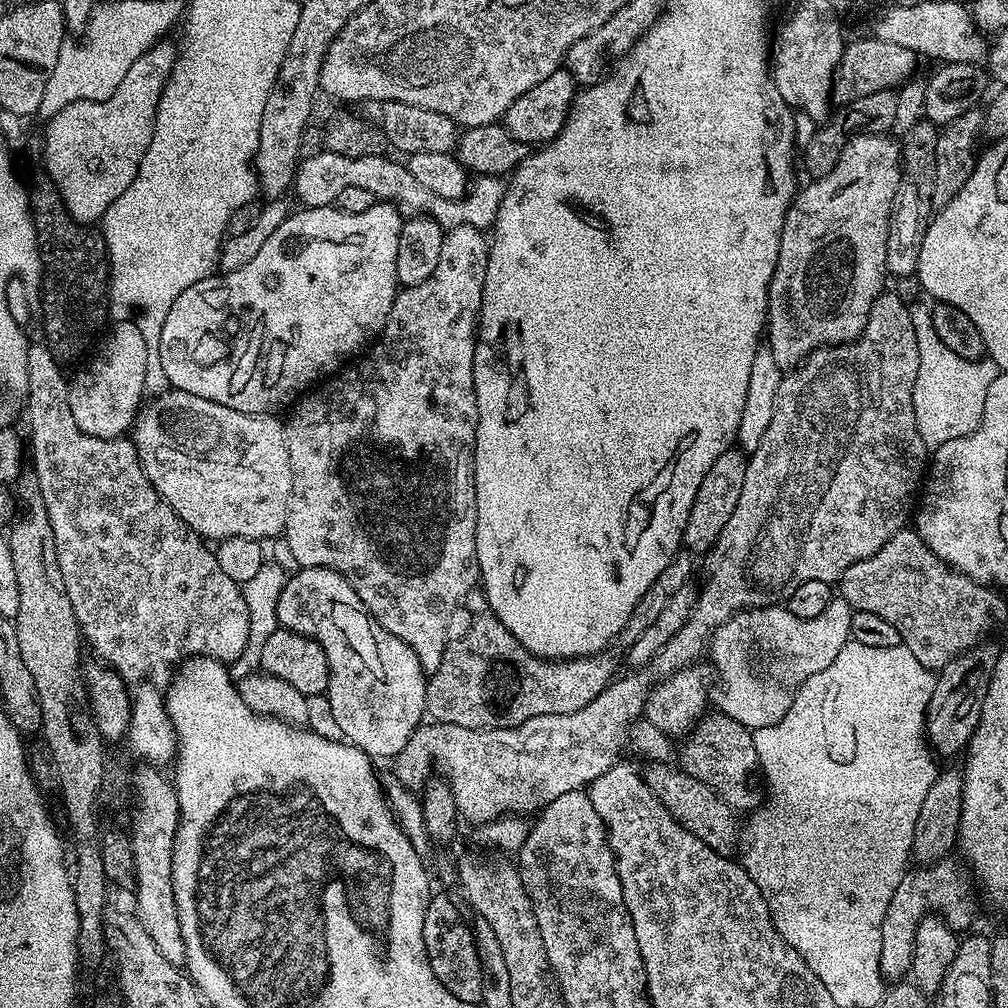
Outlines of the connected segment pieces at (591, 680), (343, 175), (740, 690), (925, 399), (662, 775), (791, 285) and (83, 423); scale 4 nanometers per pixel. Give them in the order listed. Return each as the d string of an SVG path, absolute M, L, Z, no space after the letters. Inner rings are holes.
M491 614L478 617L469 628L468 633L455 644L456 641L444 649L444 657L438 666L438 670L434 670L427 677L428 689L426 690L424 707L427 715L433 721L442 724L466 726L467 728L516 728L530 718L538 718L538 714L570 714L571 712L580 712L582 706L590 706L590 702L594 702L598 698L598 694L602 694L602 690L606 690L606 686L612 683L617 675L616 660L611 656L611 651L605 650L596 652L592 656L580 656L577 660L545 660L536 656L530 650L526 650L526 646L522 646L522 642L518 642L518 638L514 638L514 634L510 634L510 630L506 630L506 626L502 626L500 619Z
M330 151L314 154L314 158L300 160L296 166L294 193L300 198L300 204L306 208L327 208L335 205L338 194L347 190L349 186L358 186L362 190L370 190L377 201L387 202L400 212L401 217L427 214L438 221L441 228L457 228L469 224L481 230L491 229L496 223L498 206L502 206L505 181L499 176L476 176L465 196L460 200L438 198L414 182L414 174L410 174L403 163L391 160L391 155L385 154L374 158L346 158L342 154Z
M833 598L830 606L822 610L815 618L798 618L790 614L787 606L769 606L766 608L749 608L735 612L722 626L716 628L710 641L710 657L716 672L720 675L720 684L724 689L720 692L719 711L724 712L734 722L742 722L749 730L762 726L774 726L782 718L786 718L786 710L794 702L802 682L830 666L834 658L838 658L838 650L846 646L852 635L853 609L843 598Z
M913 307L912 321L914 334L918 334L918 378L912 395L918 434L922 434L922 442L929 446L969 436L980 424L990 382L994 382L998 374L996 363L990 358L960 358L947 348L942 338L938 338L938 330L934 330L931 307Z
M649 763L643 769L642 775L650 790L654 790L654 794L662 802L662 806L670 810L670 814L682 828L706 842L706 846L710 846L710 850L714 850L720 856L731 857L737 851L737 813L714 789L706 786L706 782L698 782L698 778L687 776L682 770L658 763Z
M865 132L851 137L848 145L842 150L834 170L822 178L808 182L808 185L797 191L795 200L788 207L788 213L782 226L782 242L778 250L778 266L774 270L774 278L770 282L768 291L768 323L766 325L766 346L774 354L774 362L782 370L791 370L801 364L814 350L827 348L833 344L850 344L857 340L868 321L870 310L880 293L885 291L884 276L886 277L886 238L888 237L888 220L892 216L892 210L896 202L896 191L900 185L900 166L902 163L902 144L899 139L879 132Z
M116 322L111 325L112 333L104 340L104 345L96 352L96 357L77 374L71 377L68 385L68 409L78 426L86 434L94 438L106 438L114 440L123 437L136 422L136 414L142 407L142 401L146 393L144 383L146 382L146 370L150 363L150 349L146 338L127 322Z

